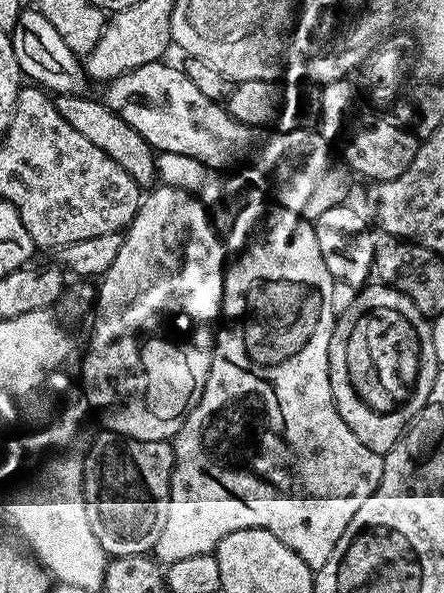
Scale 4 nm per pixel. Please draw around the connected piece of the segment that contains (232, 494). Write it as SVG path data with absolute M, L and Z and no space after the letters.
M254 201L251 205L243 204L241 208L239 208L238 214L234 216L232 227L224 237L225 244L228 246L229 252L233 254L233 256L229 258L226 274L224 275L222 312L220 314L220 324L217 326L214 335L212 363L208 367L208 375L206 376L206 382L202 388L202 394L200 394L194 404L191 405L190 412L186 414L186 418L182 421L182 426L178 428L178 434L172 439L174 446L174 470L172 471L172 479L170 480L168 520L164 522L164 531L160 531L160 539L152 550L153 556L157 558L163 566L176 563L180 559L188 559L188 555L213 553L216 546L220 543L220 539L224 539L224 535L228 535L232 531L240 531L241 529L267 529L268 531L272 531L272 535L276 535L276 539L280 539L280 543L285 543L286 546L292 547L292 551L296 551L296 555L300 555L300 559L304 559L304 563L308 563L308 567L316 571L320 567L324 567L324 563L328 563L328 559L332 556L332 550L335 549L336 543L340 543L340 535L344 535L344 527L348 527L348 523L352 523L352 515L356 515L356 511L360 511L360 506L368 500L368 495L372 495L372 491L378 489L378 484L382 478L383 454L364 447L364 443L360 443L360 439L356 439L356 435L352 435L352 427L348 427L348 423L344 423L344 419L340 419L340 411L336 408L334 400L332 399L332 383L328 375L328 343L332 339L332 331L334 330L336 320L336 315L332 311L332 287L334 286L336 278L328 271L328 263L324 263L324 259L320 255L320 243L316 243L316 231L314 230L313 224L305 221L300 215L296 215L296 211L288 211L285 207L277 203L269 204L270 205L265 205L262 201Z

